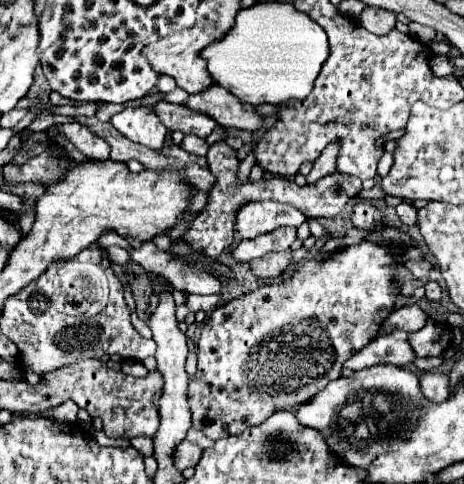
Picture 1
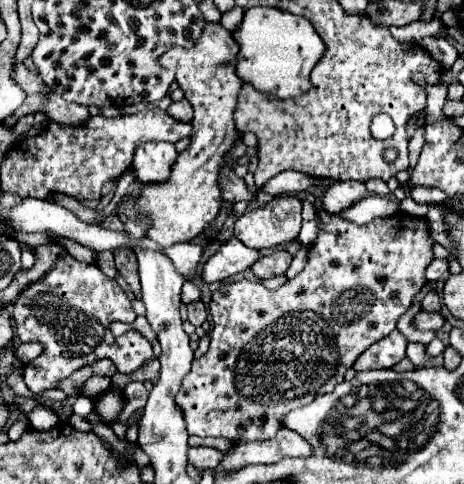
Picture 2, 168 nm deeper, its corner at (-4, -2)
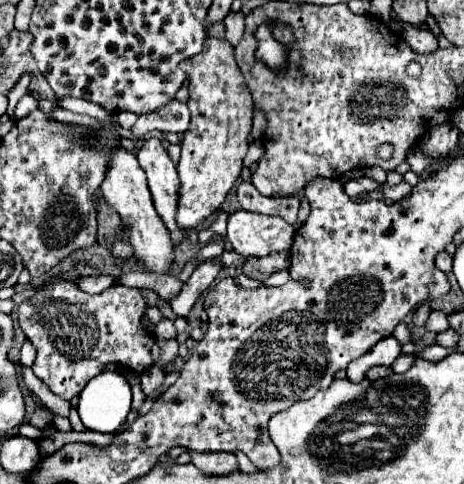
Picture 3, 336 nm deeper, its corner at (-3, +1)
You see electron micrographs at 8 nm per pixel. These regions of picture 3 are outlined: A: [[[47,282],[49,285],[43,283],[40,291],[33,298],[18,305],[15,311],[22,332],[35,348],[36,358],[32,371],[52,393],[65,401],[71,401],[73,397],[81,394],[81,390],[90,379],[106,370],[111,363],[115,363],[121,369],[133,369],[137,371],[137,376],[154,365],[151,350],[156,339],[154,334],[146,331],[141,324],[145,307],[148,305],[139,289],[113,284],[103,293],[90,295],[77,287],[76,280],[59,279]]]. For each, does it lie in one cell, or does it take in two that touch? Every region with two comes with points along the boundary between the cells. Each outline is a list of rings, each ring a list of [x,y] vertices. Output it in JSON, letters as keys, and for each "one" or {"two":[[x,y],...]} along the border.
{"A":"one"}

